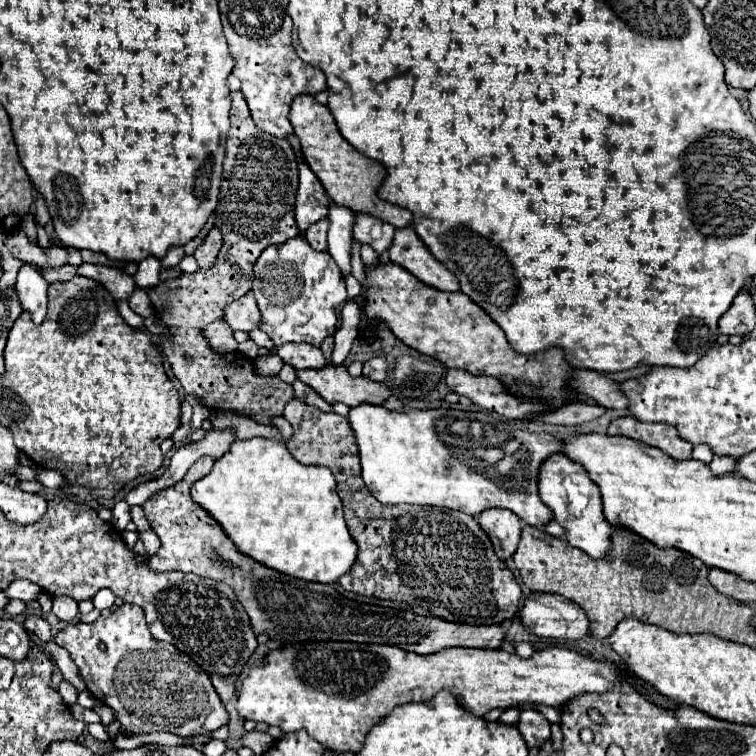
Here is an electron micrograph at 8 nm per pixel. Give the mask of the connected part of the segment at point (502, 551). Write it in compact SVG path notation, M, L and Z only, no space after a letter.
M484 510L484 514L478 516L478 522L490 536L496 556L502 560L512 558L518 548L524 522L520 522L516 514L510 514L510 510Z

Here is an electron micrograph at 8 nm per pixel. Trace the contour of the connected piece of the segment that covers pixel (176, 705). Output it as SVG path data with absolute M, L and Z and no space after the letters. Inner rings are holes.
M122 604L108 618L100 616L94 624L82 624L82 622L68 624L62 630L58 630L54 642L68 650L70 658L78 666L78 672L80 672L88 692L96 700L104 702L106 706L110 706L116 712L116 718L122 724L122 730L128 734L172 732L182 738L188 738L188 736L196 736L196 734L210 734L230 722L230 714L226 712L208 674L196 662L192 662L192 658L188 658L184 652L176 650L172 644L156 640L148 630L148 624L144 620L144 610L136 604ZM100 642L106 644L106 648L108 648L106 652L100 650Z

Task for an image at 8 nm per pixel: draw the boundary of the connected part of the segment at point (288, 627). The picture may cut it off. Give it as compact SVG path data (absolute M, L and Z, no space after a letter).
M204 456L186 472L186 476L174 486L156 492L142 508L152 530L160 536L160 550L148 560L154 572L194 572L204 578L220 580L232 586L256 634L268 634L272 640L282 644L304 642L304 640L346 640L366 644L394 644L416 654L434 654L450 646L466 648L490 648L498 650L504 642L502 626L468 626L442 622L440 618L416 616L408 610L394 610L374 604L358 604L340 596L334 586L306 582L278 574L252 558L236 552L228 536L220 530L220 524L208 516L190 498L190 488L196 480L210 474L214 462Z

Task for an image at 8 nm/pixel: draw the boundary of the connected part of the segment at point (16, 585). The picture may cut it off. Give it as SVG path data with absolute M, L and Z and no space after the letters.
M14 580L12 586L8 586L8 590L6 590L8 598L16 598L16 600L22 600L22 602L38 600L40 592L42 592L40 586L32 584L32 582L24 582L24 580Z

